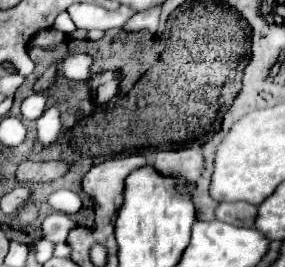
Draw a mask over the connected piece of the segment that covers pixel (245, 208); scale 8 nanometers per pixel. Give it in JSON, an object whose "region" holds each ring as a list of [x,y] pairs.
{"region":[[[222,202],[216,208],[216,218],[234,226],[244,226],[250,228],[254,226],[254,220],[258,216],[258,206],[250,202]]]}

